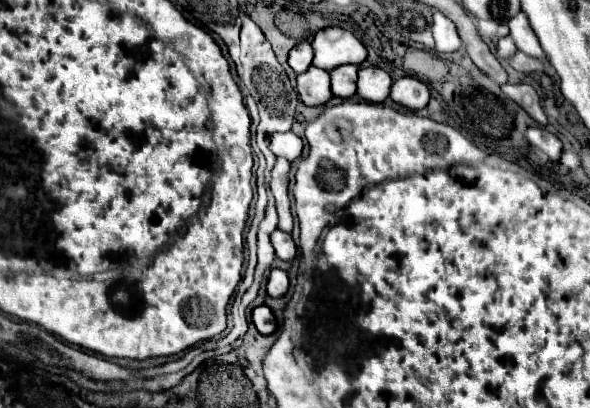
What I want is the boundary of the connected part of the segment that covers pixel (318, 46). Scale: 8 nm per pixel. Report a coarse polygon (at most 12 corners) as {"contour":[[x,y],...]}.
{"contour":[[320,29],[312,41],[314,65],[360,65],[366,47],[346,29]]}

